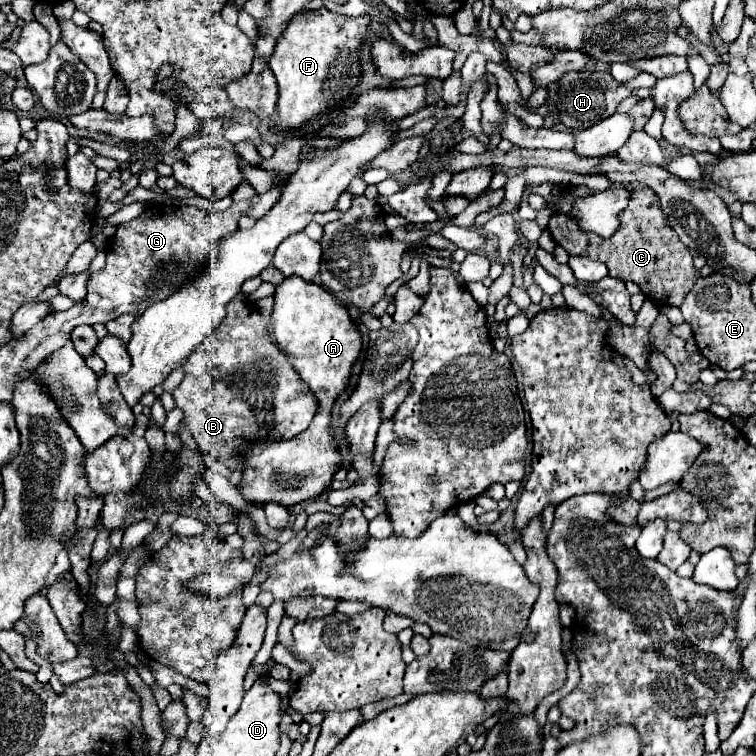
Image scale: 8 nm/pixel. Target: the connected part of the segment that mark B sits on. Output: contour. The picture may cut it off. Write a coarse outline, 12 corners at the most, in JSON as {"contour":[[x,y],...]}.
{"contour":[[237,295],[173,391],[197,445],[291,439],[317,399]]}

